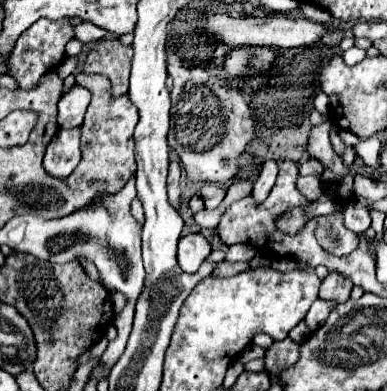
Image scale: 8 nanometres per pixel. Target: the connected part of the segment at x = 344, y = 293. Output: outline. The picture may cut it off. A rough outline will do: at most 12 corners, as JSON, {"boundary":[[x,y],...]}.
{"boundary":[[329,271],[319,297],[339,303],[349,299],[349,277]]}

